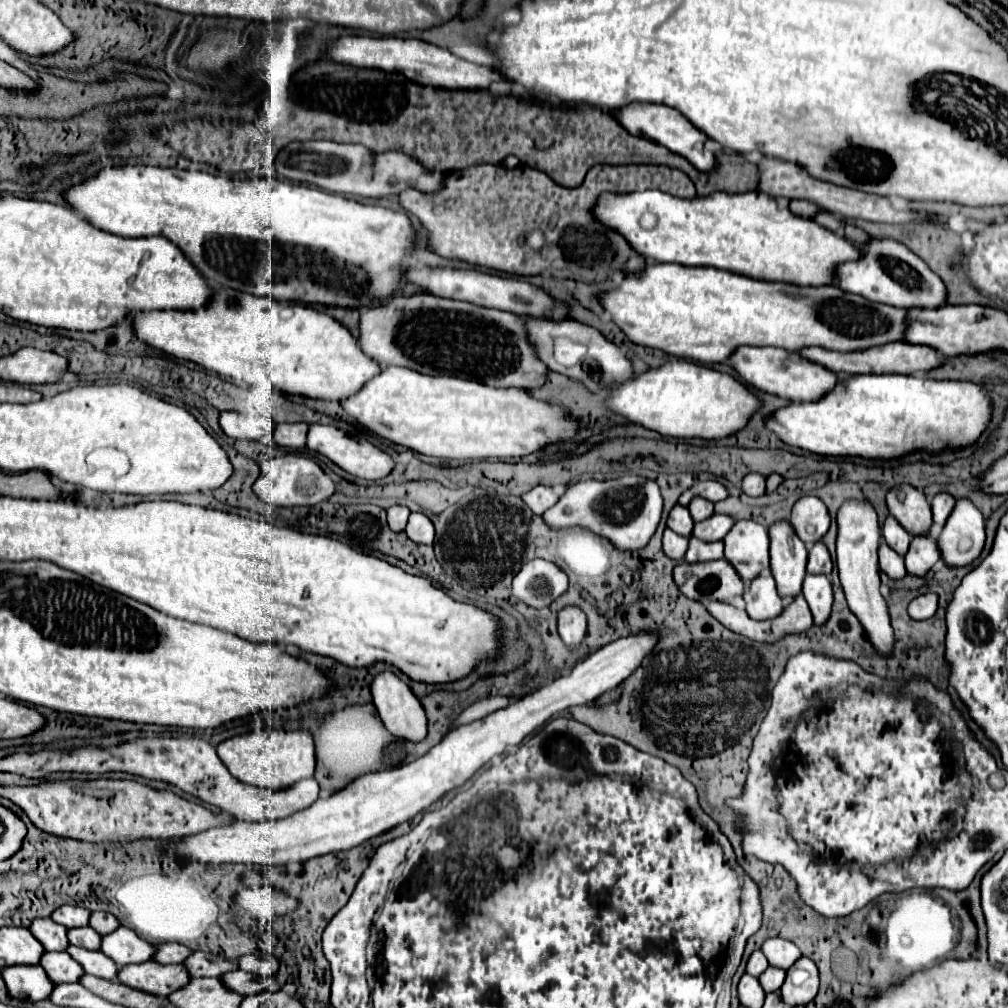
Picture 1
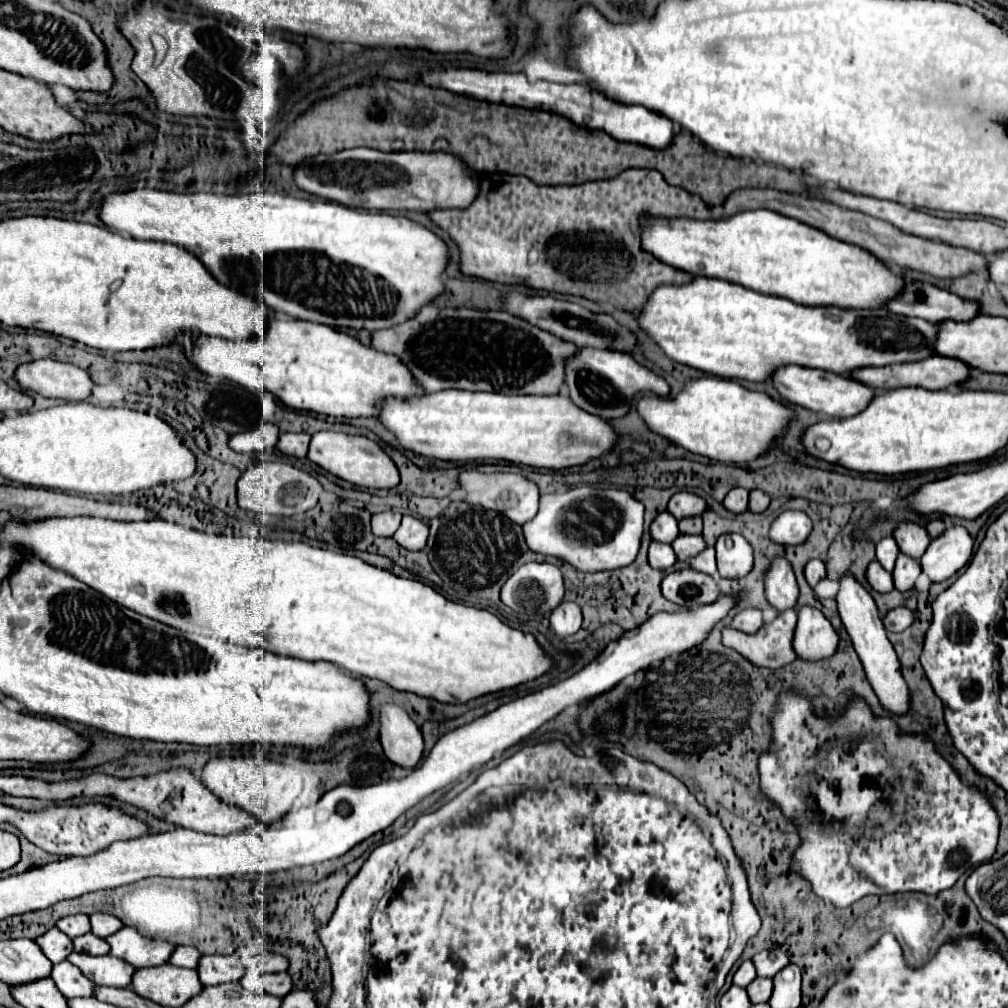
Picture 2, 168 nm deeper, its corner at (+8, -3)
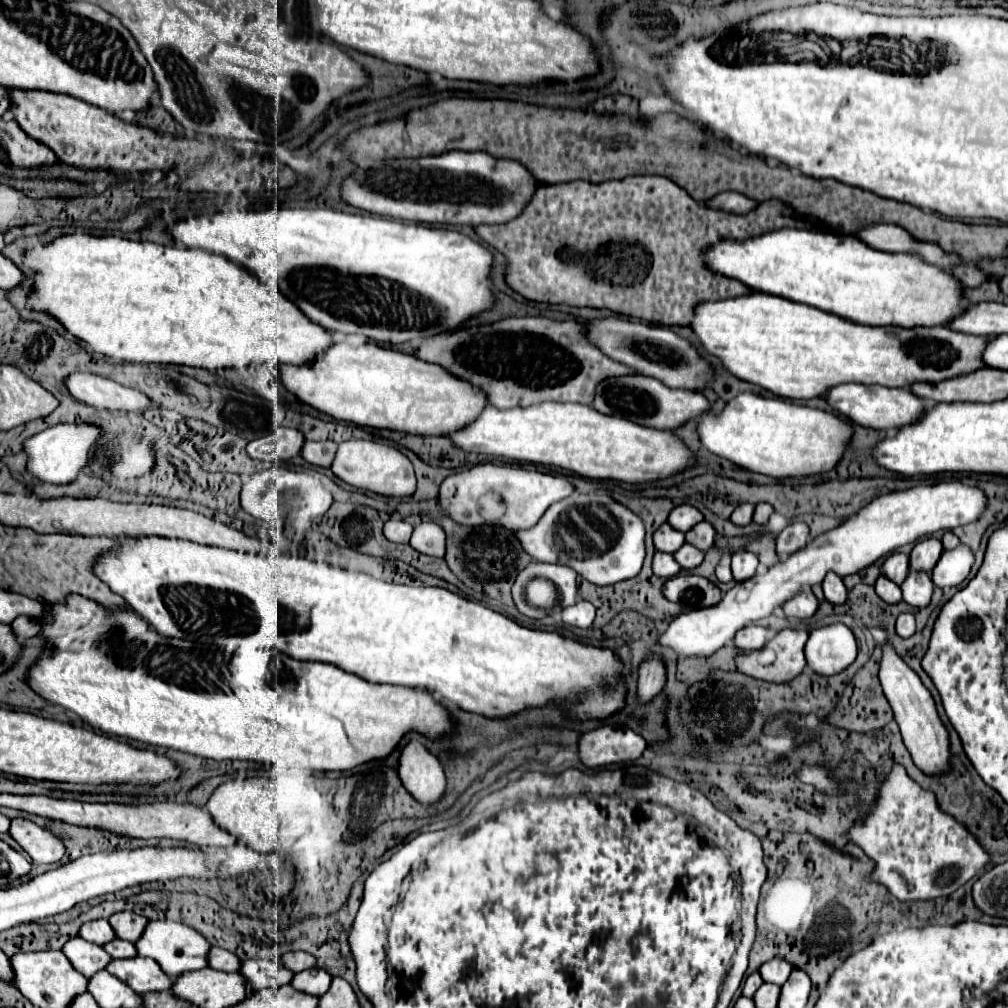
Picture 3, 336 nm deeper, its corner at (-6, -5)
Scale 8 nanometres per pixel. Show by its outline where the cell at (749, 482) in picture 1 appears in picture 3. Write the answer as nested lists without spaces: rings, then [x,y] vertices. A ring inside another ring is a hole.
[[[740,504],[732,516],[730,516],[730,522],[736,524],[736,526],[748,526],[752,522],[752,514],[754,514],[754,506],[752,504]]]

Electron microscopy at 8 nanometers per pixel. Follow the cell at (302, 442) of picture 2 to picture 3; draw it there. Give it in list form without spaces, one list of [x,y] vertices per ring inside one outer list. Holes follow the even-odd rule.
[[[326,440],[326,442],[306,442],[304,448],[302,448],[302,458],[314,466],[320,466],[320,468],[330,468],[332,466],[332,460],[336,456],[336,450],[338,450],[338,444],[332,442],[332,440]]]

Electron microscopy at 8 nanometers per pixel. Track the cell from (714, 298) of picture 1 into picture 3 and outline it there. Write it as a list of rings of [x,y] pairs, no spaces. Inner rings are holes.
[[[764,292],[698,304],[692,330],[704,348],[718,356],[734,376],[790,400],[822,398],[826,390],[846,382],[908,388],[912,382],[956,378],[956,374],[984,368],[980,350],[988,342],[984,336],[970,336],[948,326],[910,330],[862,326],[808,304]]]

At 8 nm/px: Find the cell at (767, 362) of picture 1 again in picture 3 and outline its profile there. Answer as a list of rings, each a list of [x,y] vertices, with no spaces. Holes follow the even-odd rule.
[[[864,384],[834,386],[828,390],[826,400],[848,420],[874,430],[890,430],[890,428],[906,426],[926,406],[922,398],[916,398],[916,394],[912,394],[906,388],[884,388],[884,386],[864,386]]]

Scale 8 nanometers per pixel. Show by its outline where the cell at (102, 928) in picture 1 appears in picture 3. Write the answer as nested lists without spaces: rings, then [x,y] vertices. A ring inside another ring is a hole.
[[[118,912],[110,916],[110,924],[118,938],[128,940],[128,942],[138,942],[148,924],[148,918],[138,916],[134,912]]]

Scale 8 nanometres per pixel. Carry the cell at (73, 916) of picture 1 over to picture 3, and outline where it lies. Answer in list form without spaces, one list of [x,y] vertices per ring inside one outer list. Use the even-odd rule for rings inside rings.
[[[94,920],[94,922],[88,922],[82,926],[80,930],[80,936],[88,942],[94,942],[98,946],[104,946],[108,944],[112,938],[116,938],[112,926],[108,920]]]

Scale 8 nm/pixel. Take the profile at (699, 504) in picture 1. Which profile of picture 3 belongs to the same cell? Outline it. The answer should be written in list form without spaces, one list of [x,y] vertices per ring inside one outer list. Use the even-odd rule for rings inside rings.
[[[706,520],[700,522],[700,524],[696,524],[692,530],[686,532],[686,542],[692,544],[692,546],[696,546],[702,552],[706,552],[708,548],[714,546],[714,538],[716,538],[716,532],[714,532],[712,524],[706,522]]]

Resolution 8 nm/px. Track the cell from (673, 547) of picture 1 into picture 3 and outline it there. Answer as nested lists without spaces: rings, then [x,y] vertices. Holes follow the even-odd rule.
[[[656,552],[654,554],[654,560],[652,560],[652,572],[664,580],[680,574],[680,564],[674,560],[672,554],[666,554],[666,552]]]

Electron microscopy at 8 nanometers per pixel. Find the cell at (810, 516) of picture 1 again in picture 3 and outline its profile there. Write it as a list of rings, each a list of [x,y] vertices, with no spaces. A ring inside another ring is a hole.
[[[792,522],[776,536],[776,554],[780,556],[780,560],[784,560],[796,550],[804,548],[808,544],[808,538],[810,538],[808,526],[804,522]]]

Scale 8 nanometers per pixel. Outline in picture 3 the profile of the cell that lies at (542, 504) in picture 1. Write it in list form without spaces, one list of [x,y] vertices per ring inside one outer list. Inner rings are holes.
[[[478,464],[448,476],[440,484],[438,500],[448,500],[446,514],[462,526],[502,526],[504,530],[532,528],[554,502],[572,496],[576,488],[564,476],[524,470],[510,464]]]

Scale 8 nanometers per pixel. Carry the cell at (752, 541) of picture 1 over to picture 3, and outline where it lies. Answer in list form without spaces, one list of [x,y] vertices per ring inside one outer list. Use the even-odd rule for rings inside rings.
[[[740,550],[732,554],[732,574],[736,582],[744,582],[748,578],[752,578],[758,570],[758,556],[748,552],[748,550]]]

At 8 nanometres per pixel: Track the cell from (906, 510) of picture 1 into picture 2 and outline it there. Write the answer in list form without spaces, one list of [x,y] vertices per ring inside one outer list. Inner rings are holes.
[[[900,520],[896,524],[894,540],[896,540],[902,554],[912,556],[916,560],[926,552],[928,544],[930,544],[930,536],[928,536],[926,528],[912,522],[912,520]]]

